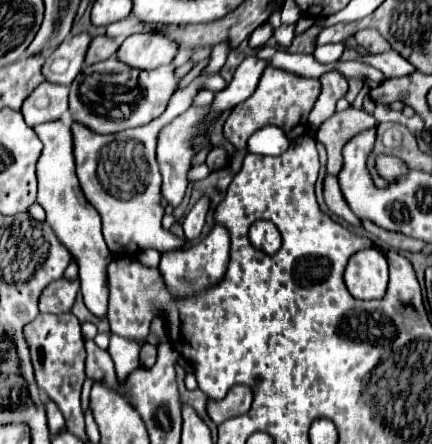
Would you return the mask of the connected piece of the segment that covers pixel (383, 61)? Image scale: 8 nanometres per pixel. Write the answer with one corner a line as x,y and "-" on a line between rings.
348,50
348,52
344,52
342,60
360,60
360,62
366,62
366,64
378,68
380,72
384,72
385,78
400,78
400,76
412,74
416,70
410,62
406,62
406,58
402,58
394,50
388,50
384,54
376,54
376,56
358,56
354,50

